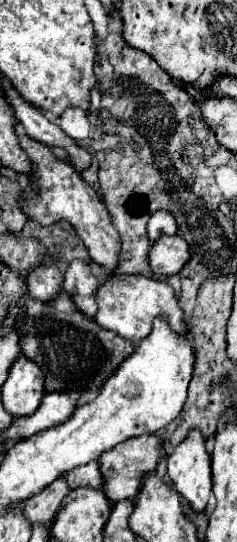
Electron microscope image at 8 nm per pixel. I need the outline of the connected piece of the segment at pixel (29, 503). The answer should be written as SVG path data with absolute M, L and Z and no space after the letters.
M64 478L54 480L48 488L44 488L40 494L32 496L30 500L26 500L24 508L22 508L22 516L26 516L30 520L30 524L48 524L54 520L56 512L62 506L64 496L68 494L68 486L64 482Z

